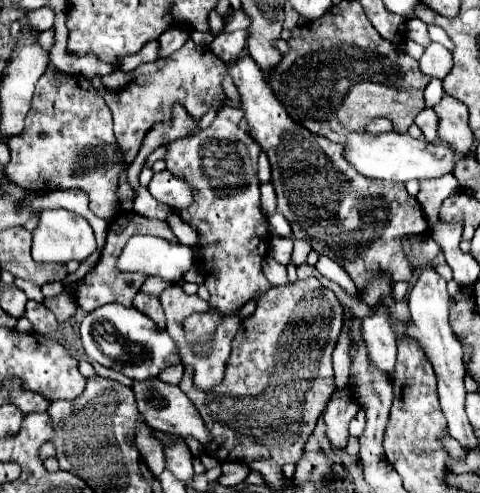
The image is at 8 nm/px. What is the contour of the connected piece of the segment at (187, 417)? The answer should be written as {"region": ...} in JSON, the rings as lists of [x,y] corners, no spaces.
{"region":[[[144,381],[144,383],[134,383],[134,395],[138,401],[138,409],[142,419],[148,421],[150,427],[154,427],[156,431],[162,433],[170,433],[170,435],[180,435],[180,437],[194,437],[196,441],[200,441],[202,445],[208,445],[212,441],[210,431],[206,429],[204,419],[200,417],[198,409],[192,405],[192,401],[174,385],[162,383],[162,381]]]}

